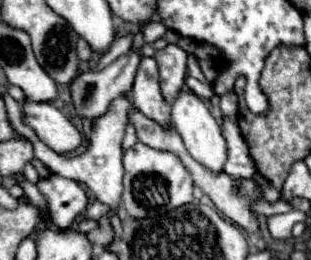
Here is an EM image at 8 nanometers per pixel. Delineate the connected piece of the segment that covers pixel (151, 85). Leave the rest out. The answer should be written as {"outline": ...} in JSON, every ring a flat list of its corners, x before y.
{"outline":[[143,57,135,75,131,103,163,129,173,129,171,105,163,99,159,87,159,71,153,57]]}

